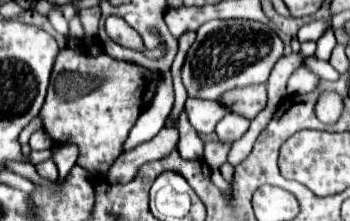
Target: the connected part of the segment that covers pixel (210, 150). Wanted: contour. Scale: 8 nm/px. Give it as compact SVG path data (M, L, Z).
M207 139L205 141L205 163L209 167L221 167L227 161L227 153L231 149L229 141L219 141L219 139Z

